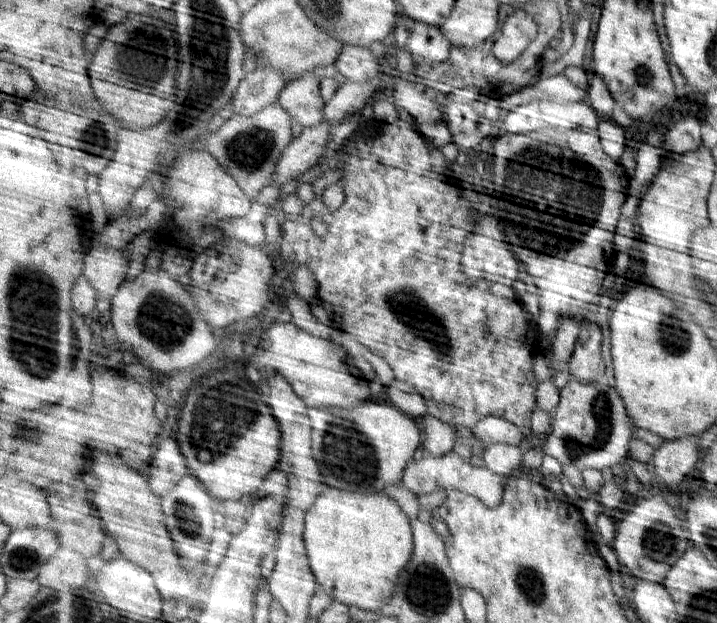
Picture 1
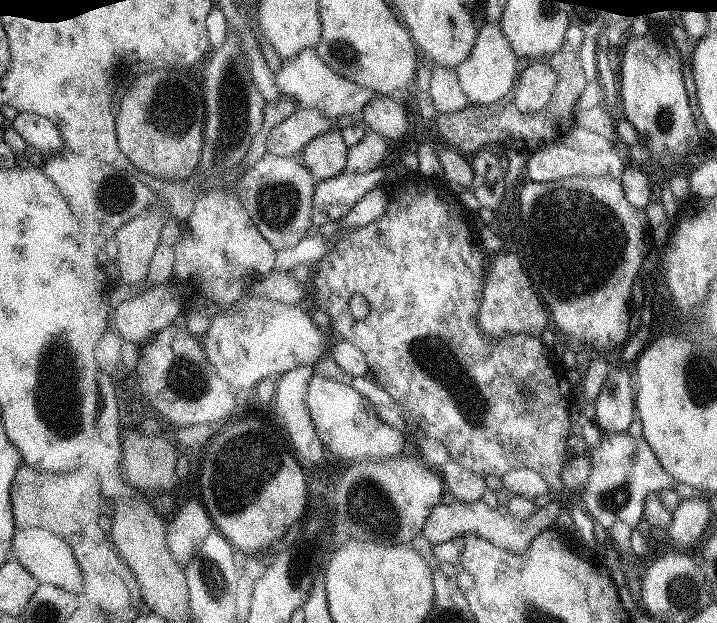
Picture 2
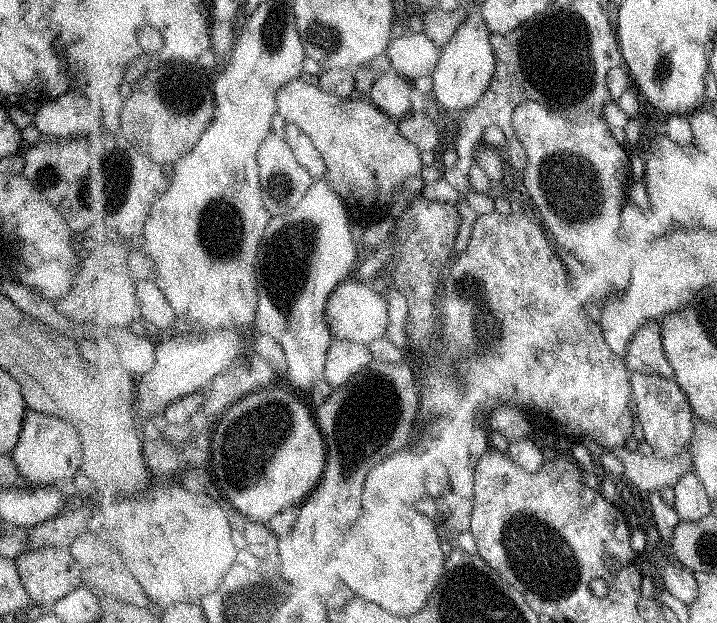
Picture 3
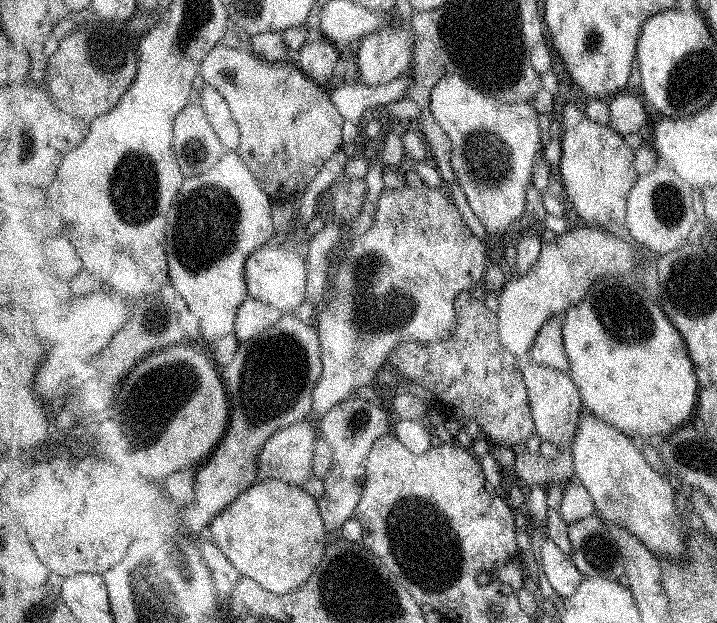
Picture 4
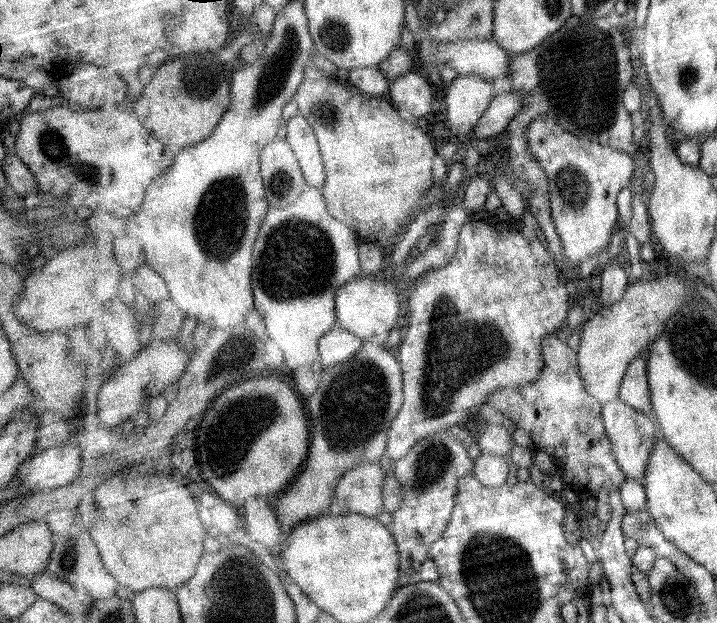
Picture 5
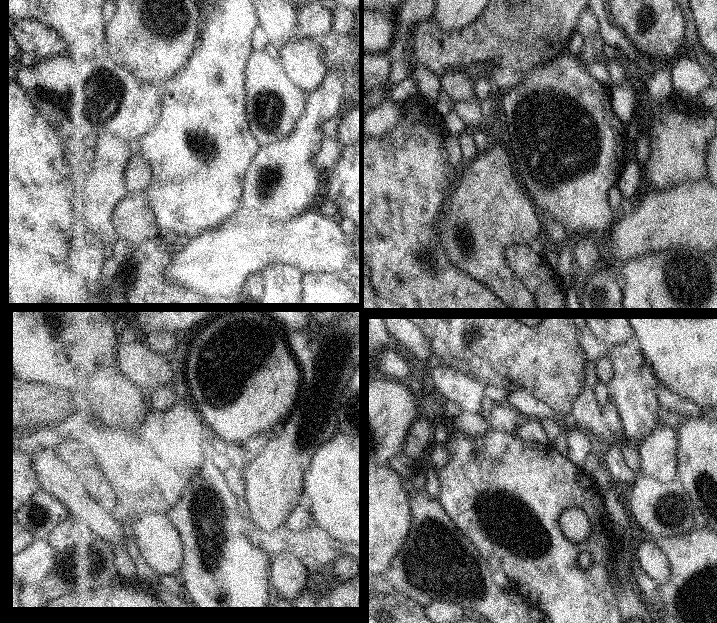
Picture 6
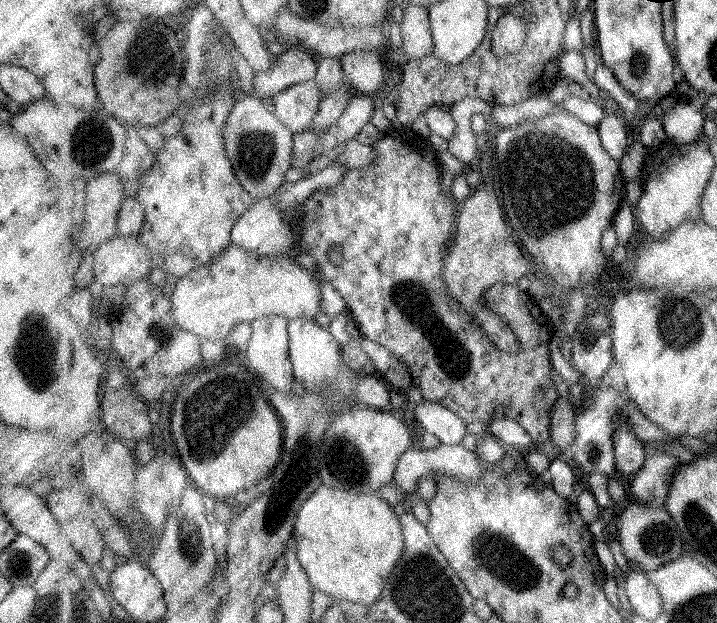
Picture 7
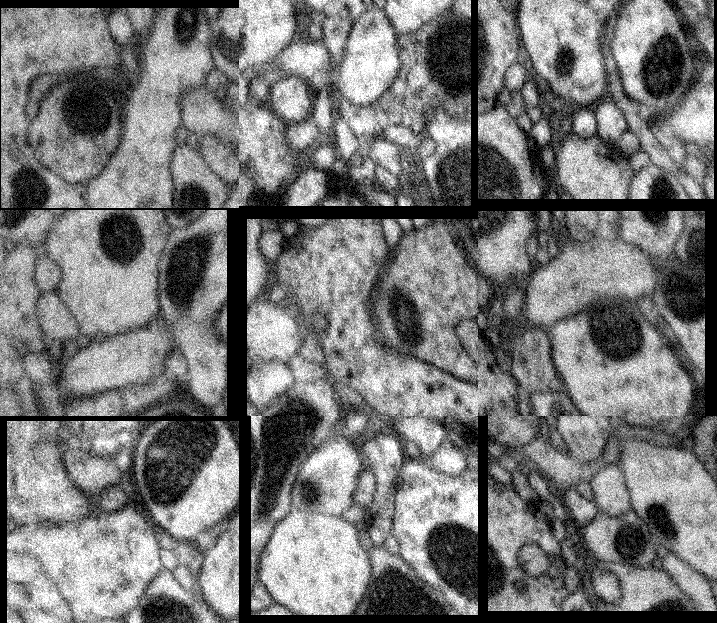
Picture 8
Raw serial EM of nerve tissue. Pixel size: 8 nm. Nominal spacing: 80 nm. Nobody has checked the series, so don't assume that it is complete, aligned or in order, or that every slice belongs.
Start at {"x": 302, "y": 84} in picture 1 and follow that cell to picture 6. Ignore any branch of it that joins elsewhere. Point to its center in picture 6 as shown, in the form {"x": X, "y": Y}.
{"x": 305, "y": 61}

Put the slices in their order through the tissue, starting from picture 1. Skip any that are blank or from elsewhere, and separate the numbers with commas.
1, 2, 7, 6, 8, 3, 4, 5

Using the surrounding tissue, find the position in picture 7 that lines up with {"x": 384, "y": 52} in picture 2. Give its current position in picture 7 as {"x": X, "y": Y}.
{"x": 360, "y": 0}

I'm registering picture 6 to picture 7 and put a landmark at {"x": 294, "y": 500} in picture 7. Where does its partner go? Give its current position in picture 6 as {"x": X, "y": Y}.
{"x": 311, "y": 448}

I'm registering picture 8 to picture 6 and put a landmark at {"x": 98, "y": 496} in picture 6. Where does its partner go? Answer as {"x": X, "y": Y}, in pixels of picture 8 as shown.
{"x": 52, "y": 603}

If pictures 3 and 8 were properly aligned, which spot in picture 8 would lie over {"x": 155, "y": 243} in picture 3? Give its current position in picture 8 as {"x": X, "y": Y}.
{"x": 54, "y": 256}

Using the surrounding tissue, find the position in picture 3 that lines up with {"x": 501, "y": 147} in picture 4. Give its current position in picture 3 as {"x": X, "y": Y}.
{"x": 581, "y": 167}

